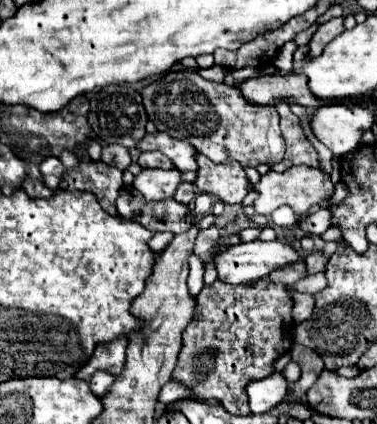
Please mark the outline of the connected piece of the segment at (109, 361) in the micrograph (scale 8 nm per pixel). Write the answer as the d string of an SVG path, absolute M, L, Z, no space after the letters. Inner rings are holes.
M115 339L113 343L101 343L101 347L97 347L97 351L93 353L93 359L89 359L89 363L77 373L77 377L83 381L91 381L95 371L119 375L125 365L125 347L127 347L127 339Z

